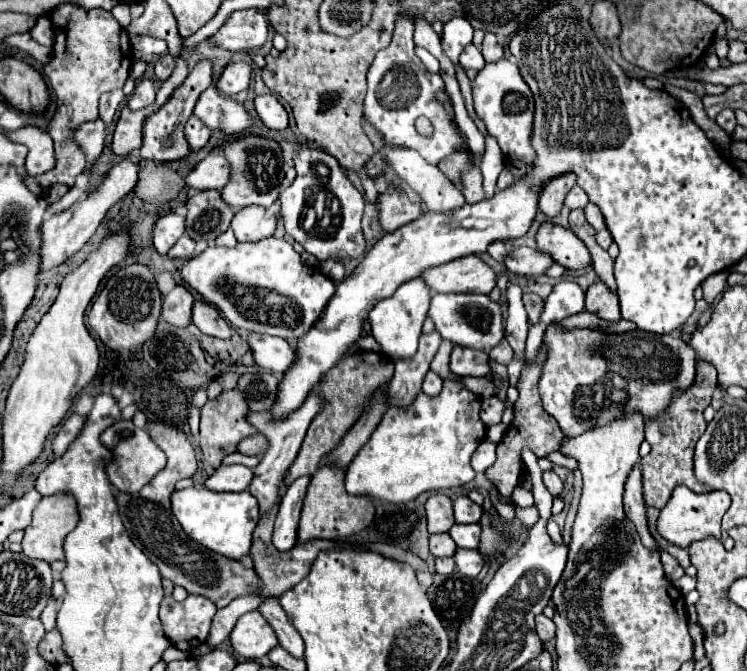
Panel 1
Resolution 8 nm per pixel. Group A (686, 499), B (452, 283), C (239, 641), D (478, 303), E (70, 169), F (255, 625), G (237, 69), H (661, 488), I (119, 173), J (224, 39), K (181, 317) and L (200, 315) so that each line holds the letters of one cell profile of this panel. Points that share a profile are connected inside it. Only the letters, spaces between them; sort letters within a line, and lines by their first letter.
A
B
C F
D
E
G
H
I
J
K
L

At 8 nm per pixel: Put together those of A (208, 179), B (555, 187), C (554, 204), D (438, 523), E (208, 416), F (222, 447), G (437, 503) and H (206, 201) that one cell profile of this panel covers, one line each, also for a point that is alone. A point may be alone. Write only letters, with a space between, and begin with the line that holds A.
A
B C
D G
E F
H

